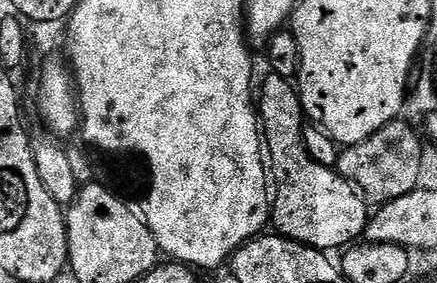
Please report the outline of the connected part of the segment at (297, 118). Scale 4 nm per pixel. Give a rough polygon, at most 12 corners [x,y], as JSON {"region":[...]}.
{"region":[[273,74],[258,122],[271,226],[332,253],[368,227],[369,204],[304,148],[299,90]]}

